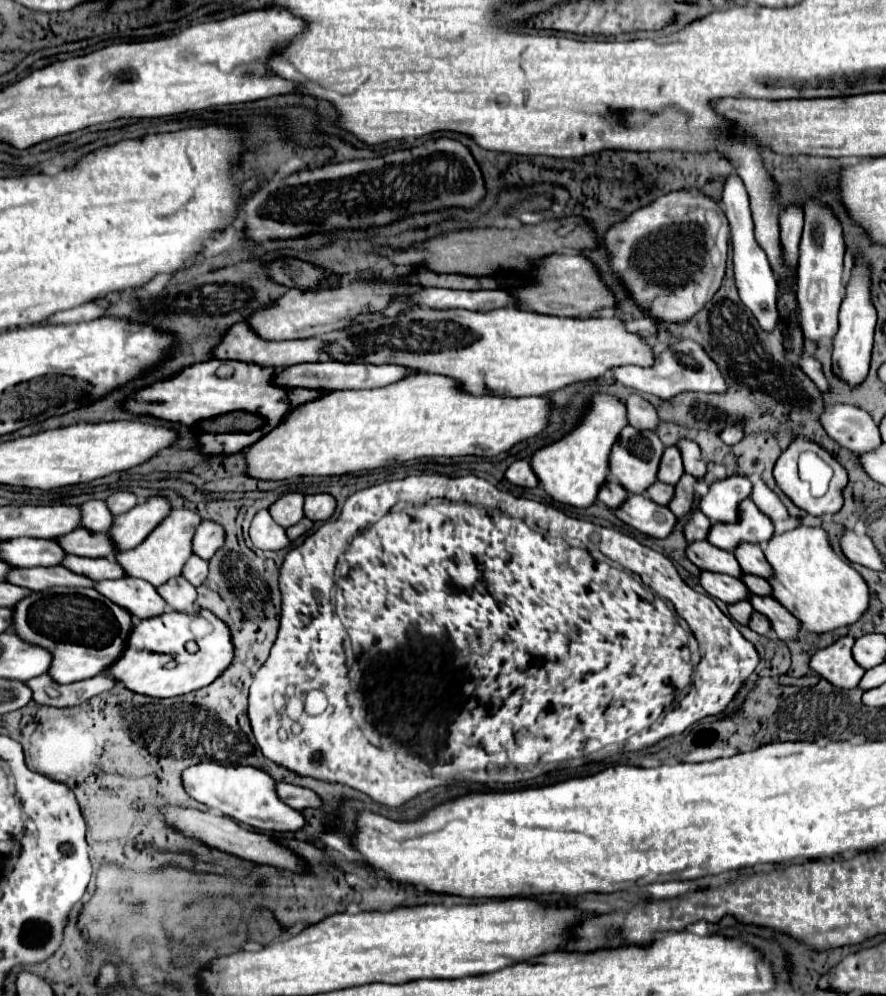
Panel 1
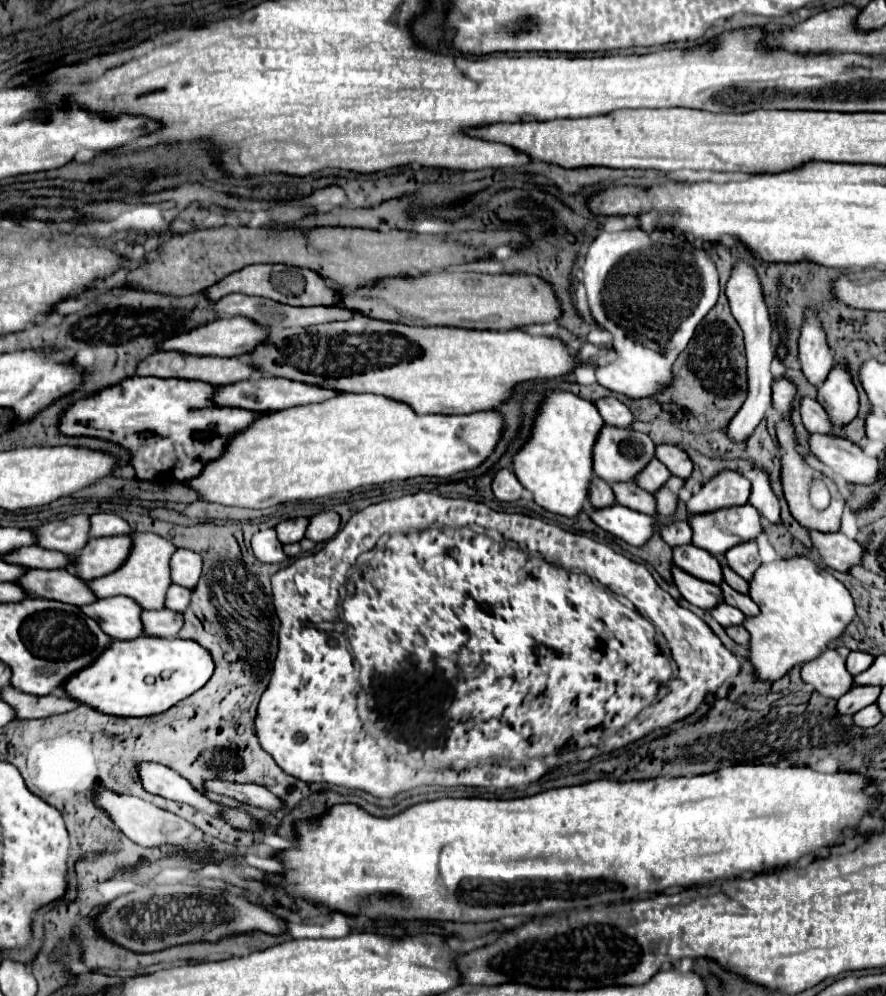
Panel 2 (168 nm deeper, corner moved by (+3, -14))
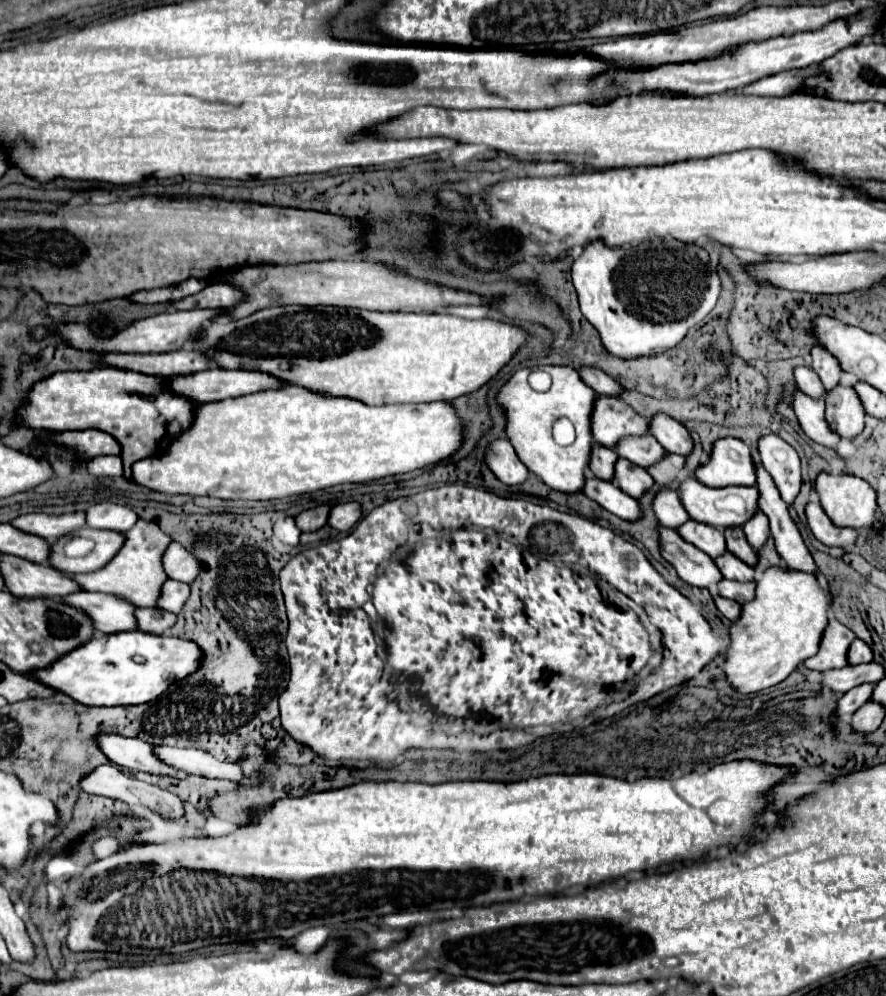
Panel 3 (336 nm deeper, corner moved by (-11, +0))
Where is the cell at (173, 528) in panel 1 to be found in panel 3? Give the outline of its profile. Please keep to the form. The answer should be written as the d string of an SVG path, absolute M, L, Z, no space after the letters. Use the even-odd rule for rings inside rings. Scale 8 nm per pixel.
M137 520L137 524L125 534L121 550L113 556L113 560L107 566L91 574L73 574L71 580L77 582L81 590L117 596L127 600L135 608L151 608L155 606L155 598L159 598L159 586L163 586L163 582L167 580L167 574L163 574L161 556L169 542L171 538L167 538L167 534L161 532L161 528L155 522Z

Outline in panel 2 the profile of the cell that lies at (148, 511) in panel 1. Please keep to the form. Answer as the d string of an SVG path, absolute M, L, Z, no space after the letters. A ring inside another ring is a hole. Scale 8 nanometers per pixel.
M129 534L93 538L89 540L87 548L83 548L75 556L73 572L85 580L95 580L105 574L111 574L125 562L125 556L129 556L131 546L133 546L133 540Z

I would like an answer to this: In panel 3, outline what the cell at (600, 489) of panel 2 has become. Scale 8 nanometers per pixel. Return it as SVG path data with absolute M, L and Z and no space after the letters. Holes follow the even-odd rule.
M593 444L591 450L591 458L589 458L589 468L591 472L601 478L601 480L611 480L611 474L615 472L615 462L617 462L617 454L615 450L607 448L607 446L597 446Z

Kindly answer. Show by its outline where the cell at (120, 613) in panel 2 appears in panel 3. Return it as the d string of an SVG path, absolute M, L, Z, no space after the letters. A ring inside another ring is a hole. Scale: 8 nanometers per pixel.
M81 590L59 598L59 602L75 610L83 610L83 614L91 618L95 634L117 634L135 630L135 606L127 606L127 602L119 602L119 598L111 598L109 594Z

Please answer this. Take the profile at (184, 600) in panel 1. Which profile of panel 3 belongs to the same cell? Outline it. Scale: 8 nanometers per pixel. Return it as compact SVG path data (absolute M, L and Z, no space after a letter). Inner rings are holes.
M143 608L143 610L135 610L135 618L137 618L137 630L147 632L147 634L157 634L157 636L165 636L169 634L169 628L175 624L175 614L163 614L161 610L155 608Z

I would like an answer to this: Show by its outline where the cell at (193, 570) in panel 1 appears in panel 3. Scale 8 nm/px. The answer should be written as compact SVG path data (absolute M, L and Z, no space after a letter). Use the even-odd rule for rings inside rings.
M167 580L163 584L163 588L161 588L161 594L159 594L159 600L157 600L157 608L165 610L165 612L179 614L179 610L187 602L187 598L189 598L189 584Z

